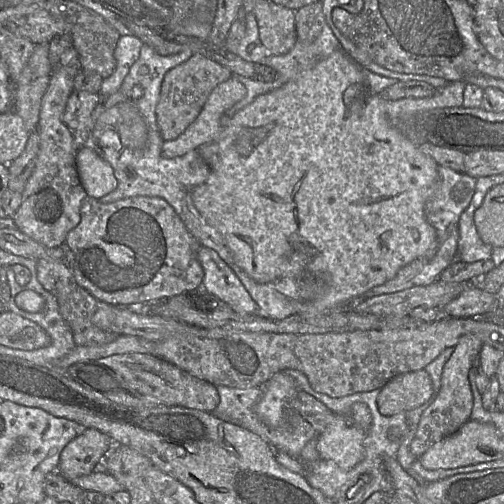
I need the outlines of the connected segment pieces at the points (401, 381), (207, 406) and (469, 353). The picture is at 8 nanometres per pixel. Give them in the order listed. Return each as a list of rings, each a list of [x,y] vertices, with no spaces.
[[[423,370],[399,374],[379,389],[378,411],[383,416],[409,412],[429,400],[432,381]]]
[[[125,353],[100,358],[98,361],[120,374],[139,394],[161,406],[182,406],[212,413],[220,402],[217,388],[166,360],[152,354]]]
[[[472,334],[464,335],[454,347],[454,352],[446,362],[441,387],[433,403],[421,414],[415,436],[410,444],[412,454],[418,460],[433,444],[454,434],[470,420],[474,406],[469,372],[478,357],[483,343]]]

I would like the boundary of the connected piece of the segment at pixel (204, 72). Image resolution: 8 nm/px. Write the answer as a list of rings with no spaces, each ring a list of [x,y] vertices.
[[[193,54],[187,61],[169,70],[164,76],[156,105],[157,125],[164,141],[178,138],[197,118],[212,90],[230,77],[232,72],[229,68],[201,54]]]

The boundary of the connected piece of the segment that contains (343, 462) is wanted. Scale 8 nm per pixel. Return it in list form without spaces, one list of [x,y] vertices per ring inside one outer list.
[[[356,402],[351,408],[351,420],[336,416],[317,437],[321,460],[332,460],[349,470],[365,457],[363,439],[371,425],[371,414],[366,404]]]

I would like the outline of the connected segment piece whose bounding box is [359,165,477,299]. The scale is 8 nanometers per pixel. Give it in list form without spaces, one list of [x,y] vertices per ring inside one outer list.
[[[438,166],[438,179],[435,184],[435,189],[433,192],[432,197],[426,203],[425,206],[425,214],[428,222],[435,228],[436,230],[436,245],[433,249],[431,249],[425,256],[418,258],[408,265],[401,268],[398,273],[389,281],[385,282],[382,285],[375,286],[369,291],[367,291],[362,297],[363,298],[370,298],[373,296],[381,295],[381,294],[388,294],[394,293],[398,291],[402,291],[414,286],[426,286],[429,285],[436,280],[438,280],[440,274],[444,269],[446,269],[450,264],[454,261],[459,260],[458,258],[458,241],[459,241],[459,230],[458,230],[458,223],[461,214],[463,211],[469,206],[471,199],[475,192],[477,179],[467,175],[466,173],[457,172],[451,168],[446,166]]]

